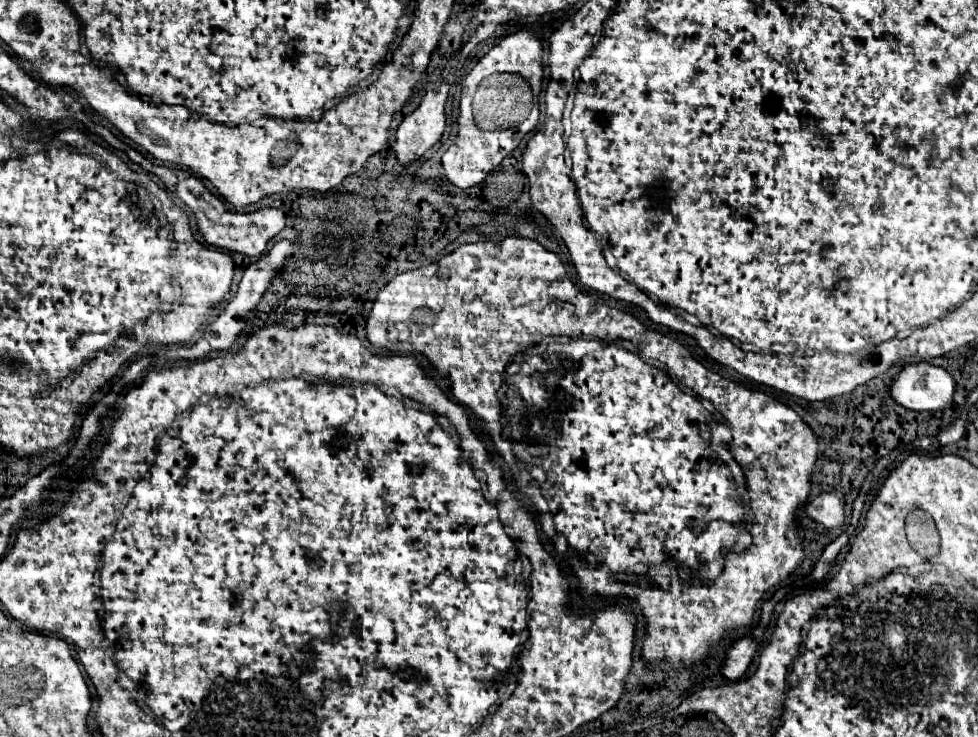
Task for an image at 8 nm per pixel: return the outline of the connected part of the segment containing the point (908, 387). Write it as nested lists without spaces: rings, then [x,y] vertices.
[[[930,363],[904,365],[890,387],[892,399],[912,411],[942,411],[952,405],[954,391],[954,377],[946,369]]]

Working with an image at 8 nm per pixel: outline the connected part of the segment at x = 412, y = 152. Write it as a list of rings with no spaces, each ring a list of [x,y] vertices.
[[[426,89],[418,109],[402,119],[394,141],[394,151],[400,163],[408,165],[410,161],[422,157],[440,139],[446,125],[446,97],[448,89]]]

